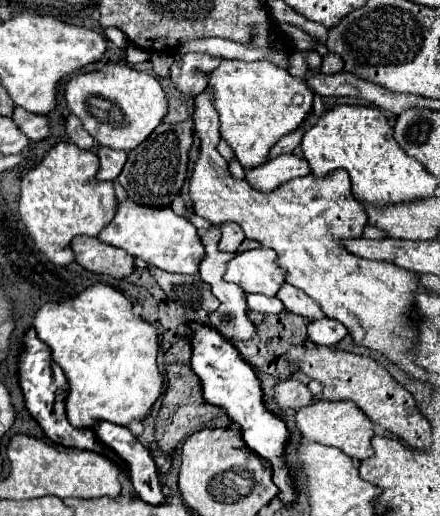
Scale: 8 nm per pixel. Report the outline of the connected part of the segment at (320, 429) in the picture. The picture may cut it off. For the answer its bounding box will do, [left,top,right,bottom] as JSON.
[296,400,374,460]

